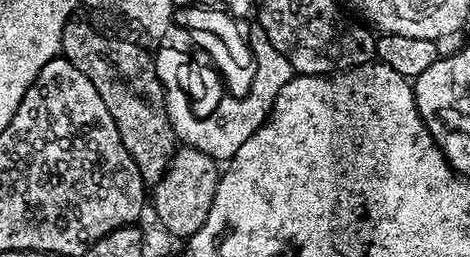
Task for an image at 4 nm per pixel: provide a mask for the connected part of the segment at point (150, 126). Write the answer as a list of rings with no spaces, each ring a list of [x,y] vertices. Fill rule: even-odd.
[[[68,20],[62,31],[60,53],[70,63],[80,65],[82,62],[82,75],[86,75],[90,83],[94,83],[94,91],[102,95],[102,103],[106,103],[106,111],[110,111],[118,127],[118,135],[122,135],[122,143],[126,151],[130,151],[130,159],[134,159],[145,186],[155,187],[168,170],[172,154],[178,145],[178,138],[172,130],[166,111],[165,94],[160,94],[148,81],[135,81],[136,64],[139,63],[140,57],[136,54],[134,42],[119,41],[116,37],[103,37],[100,33],[87,33],[87,23],[76,20]]]

